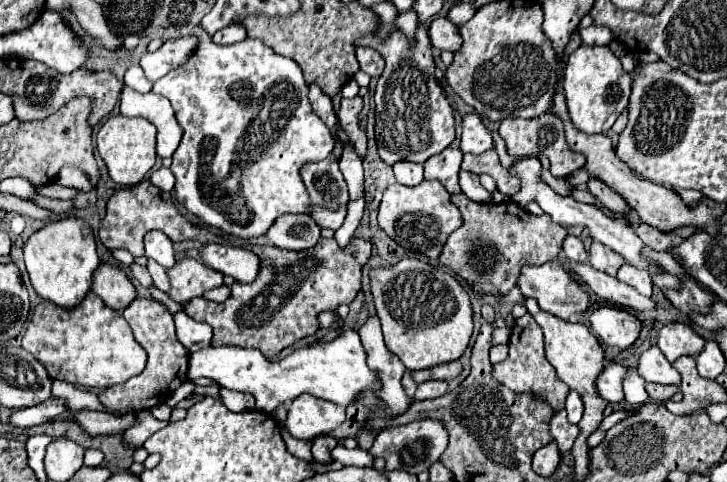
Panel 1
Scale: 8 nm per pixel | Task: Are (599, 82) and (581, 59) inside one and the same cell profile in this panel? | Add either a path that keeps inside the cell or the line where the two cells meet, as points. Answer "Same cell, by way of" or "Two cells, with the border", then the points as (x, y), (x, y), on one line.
Same cell, by way of (584, 72)

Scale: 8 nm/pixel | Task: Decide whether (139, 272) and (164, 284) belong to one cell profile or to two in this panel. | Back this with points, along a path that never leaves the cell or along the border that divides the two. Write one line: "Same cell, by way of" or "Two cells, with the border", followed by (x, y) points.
Two cells, with the border (147, 267), (148, 272), (150, 273), (152, 280), (154, 281), (155, 286)

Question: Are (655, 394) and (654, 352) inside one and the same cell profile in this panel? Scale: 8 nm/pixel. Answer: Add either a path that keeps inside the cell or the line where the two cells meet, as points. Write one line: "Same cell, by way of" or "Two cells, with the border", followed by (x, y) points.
Two cells, with the border (647, 383), (676, 385), (679, 387)

